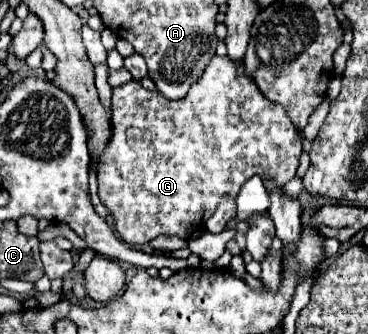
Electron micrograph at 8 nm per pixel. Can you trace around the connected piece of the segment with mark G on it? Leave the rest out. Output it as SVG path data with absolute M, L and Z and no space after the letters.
M218 55L212 57L212 61L204 69L202 77L190 87L188 95L182 101L170 101L162 93L148 91L148 89L144 89L136 81L128 81L128 83L124 83L124 85L120 85L120 87L114 89L114 95L112 95L112 139L108 139L108 147L102 151L100 163L98 163L96 169L98 169L98 195L100 195L100 201L108 209L110 221L114 225L114 231L120 235L120 239L124 243L128 243L132 247L138 247L138 245L144 245L150 239L158 237L158 235L176 235L180 239L192 239L194 235L198 235L198 233L204 231L204 223L214 215L214 211L218 209L220 199L222 197L236 199L240 187L252 175L260 175L266 189L268 189L268 183L274 183L274 187L280 187L280 185L288 183L296 175L296 169L300 165L300 155L302 155L302 137L300 137L300 131L294 127L294 123L288 119L288 115L286 115L286 111L282 107L278 107L276 103L268 101L256 89L258 87L254 85L254 81L244 73L242 63L234 63L232 59L218 57Z

